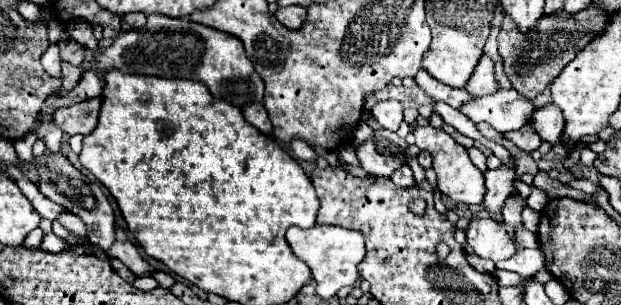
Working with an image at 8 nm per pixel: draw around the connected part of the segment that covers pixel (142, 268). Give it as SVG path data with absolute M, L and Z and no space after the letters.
M117 227L117 239L115 239L113 247L109 249L109 255L117 257L121 263L125 263L135 275L153 275L153 271L155 271L149 265L149 261L141 257L135 243L131 243L127 239L127 235L125 235L125 231L121 227Z

